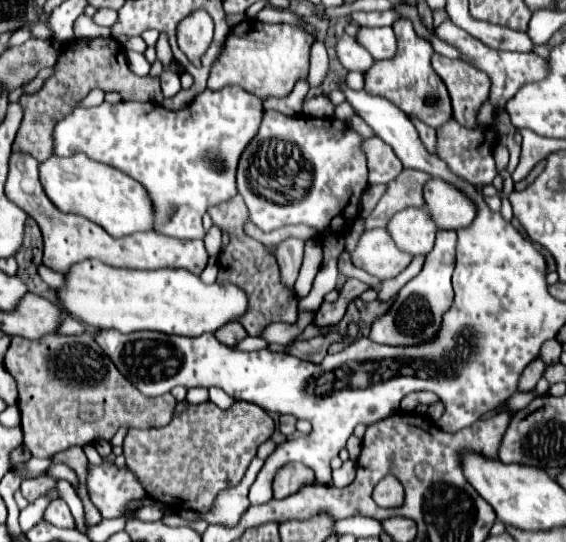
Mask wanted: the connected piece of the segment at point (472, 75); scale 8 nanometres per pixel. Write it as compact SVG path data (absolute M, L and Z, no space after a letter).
M433 54L433 68L449 90L453 118L463 126L475 126L477 110L489 96L487 76L473 66L455 64L455 60L447 60L441 54Z

